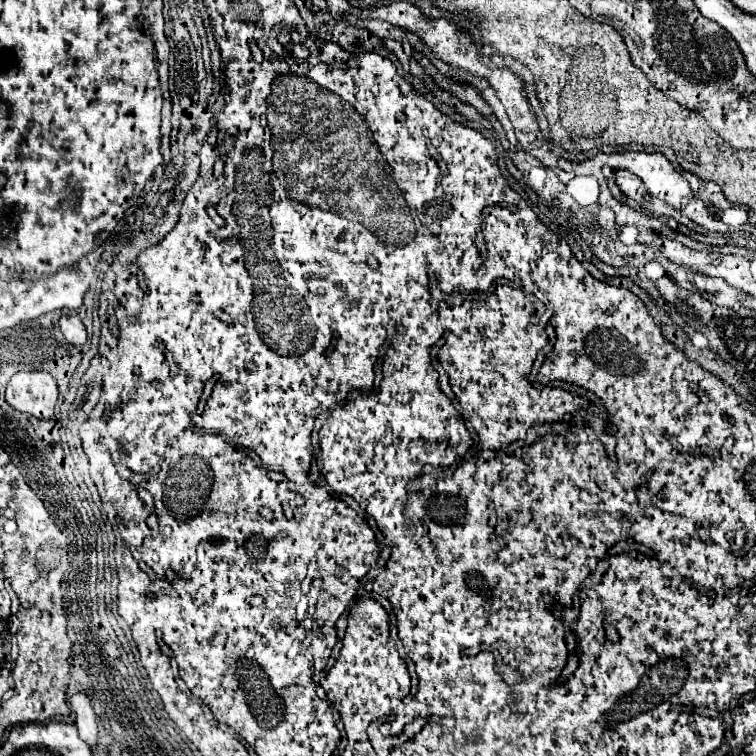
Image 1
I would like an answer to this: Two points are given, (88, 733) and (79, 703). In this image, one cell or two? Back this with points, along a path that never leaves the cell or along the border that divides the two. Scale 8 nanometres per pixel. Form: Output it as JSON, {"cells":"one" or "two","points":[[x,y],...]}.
{"cells":"one","points":[[82,718]]}

